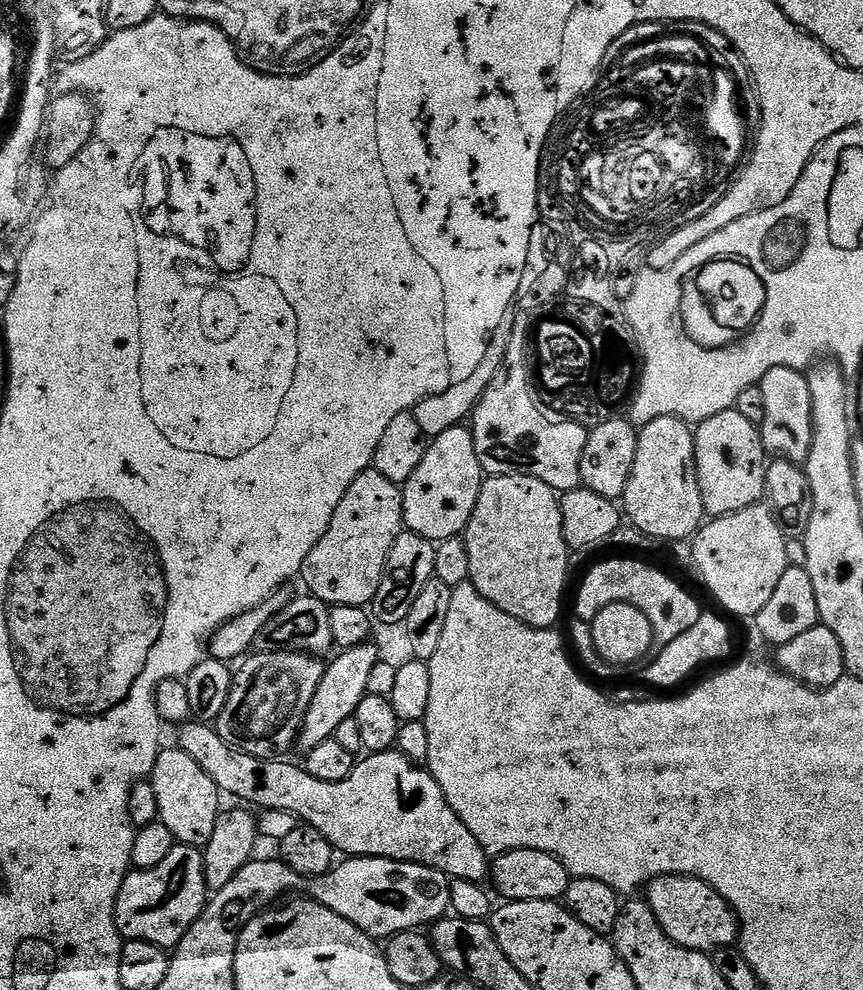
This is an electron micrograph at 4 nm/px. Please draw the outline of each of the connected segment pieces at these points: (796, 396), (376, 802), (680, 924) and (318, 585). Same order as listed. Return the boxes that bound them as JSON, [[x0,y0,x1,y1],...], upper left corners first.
[[759,368,814,465],[179,722,490,884],[646,876,740,953],[302,470,405,608]]

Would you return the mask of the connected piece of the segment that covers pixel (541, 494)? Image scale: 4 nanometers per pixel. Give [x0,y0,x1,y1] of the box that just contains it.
[462,474,570,629]

